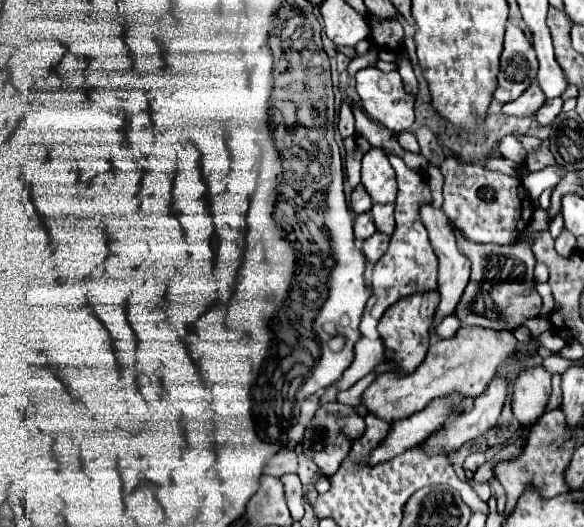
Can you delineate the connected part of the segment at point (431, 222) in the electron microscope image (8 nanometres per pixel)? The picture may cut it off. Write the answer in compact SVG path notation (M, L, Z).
M423 203L419 207L419 215L421 215L421 221L425 225L425 229L429 231L429 241L431 241L431 247L439 259L439 279L437 279L437 289L441 293L441 303L437 307L437 323L455 311L455 303L459 303L459 295L463 293L463 287L467 285L467 279L469 279L469 267L471 263L467 263L467 257L463 253L459 253L459 249L455 247L455 235L453 235L453 227L451 227L451 221L445 217L445 213L441 209L435 209L433 205L429 203Z

